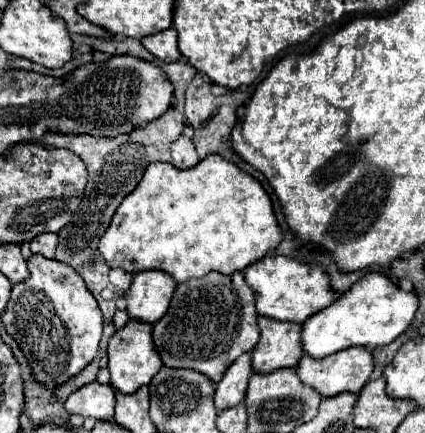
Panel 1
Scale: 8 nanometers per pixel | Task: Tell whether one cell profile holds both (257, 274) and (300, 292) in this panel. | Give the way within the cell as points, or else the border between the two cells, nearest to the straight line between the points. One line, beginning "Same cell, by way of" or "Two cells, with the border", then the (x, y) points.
Same cell, by way of (279, 287)

